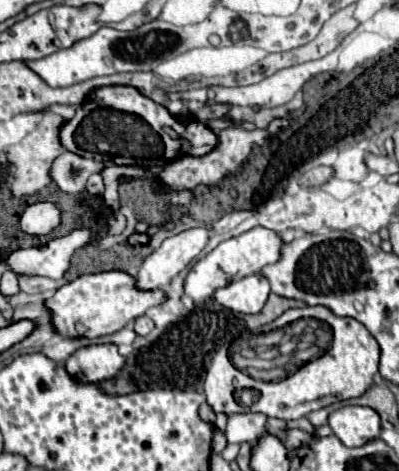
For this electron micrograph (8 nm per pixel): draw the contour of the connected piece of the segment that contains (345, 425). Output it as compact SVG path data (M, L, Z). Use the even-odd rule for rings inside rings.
M343 406L329 414L327 424L333 434L349 448L363 446L369 440L379 438L381 424L379 414L365 406Z

